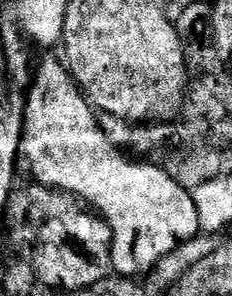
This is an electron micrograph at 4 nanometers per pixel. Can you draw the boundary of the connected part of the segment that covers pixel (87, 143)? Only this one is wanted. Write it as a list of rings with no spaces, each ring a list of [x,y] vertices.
[[[43,59],[40,63],[38,60],[37,70],[26,88],[18,170],[22,174],[24,171],[31,178],[28,180],[34,181],[38,186],[74,195],[88,208],[98,212],[111,230],[111,252],[116,269],[154,268],[159,260],[159,251],[169,254],[179,243],[200,234],[195,196],[188,188],[177,185],[177,181],[173,181],[173,177],[169,177],[169,173],[165,173],[160,167],[146,161],[136,161],[126,154],[123,156],[111,144],[110,137],[99,128],[100,116],[83,98],[83,92],[71,78],[70,71],[56,59]]]

